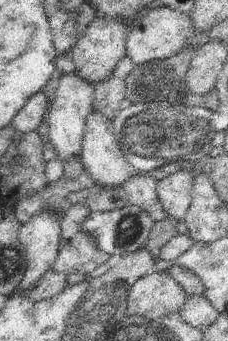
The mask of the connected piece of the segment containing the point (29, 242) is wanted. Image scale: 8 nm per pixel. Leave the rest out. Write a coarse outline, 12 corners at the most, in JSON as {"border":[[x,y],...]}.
{"border":[[40,210],[21,224],[26,250],[20,292],[32,290],[58,257],[61,219]]}

